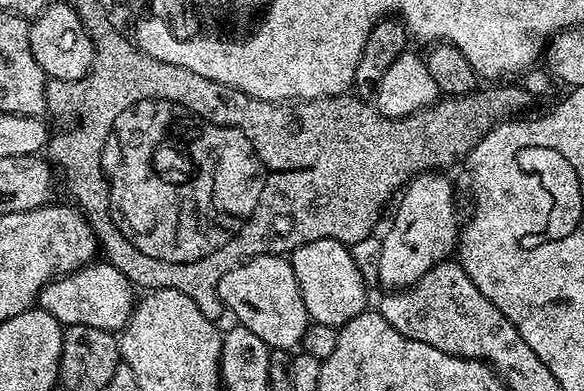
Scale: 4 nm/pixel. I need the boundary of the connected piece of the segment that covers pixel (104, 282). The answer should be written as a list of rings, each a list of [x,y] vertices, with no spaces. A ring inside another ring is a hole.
[[[93,260],[81,270],[56,278],[40,291],[39,309],[50,312],[60,325],[86,324],[90,328],[102,328],[113,332],[123,331],[134,309],[134,287],[123,272],[106,260]]]

